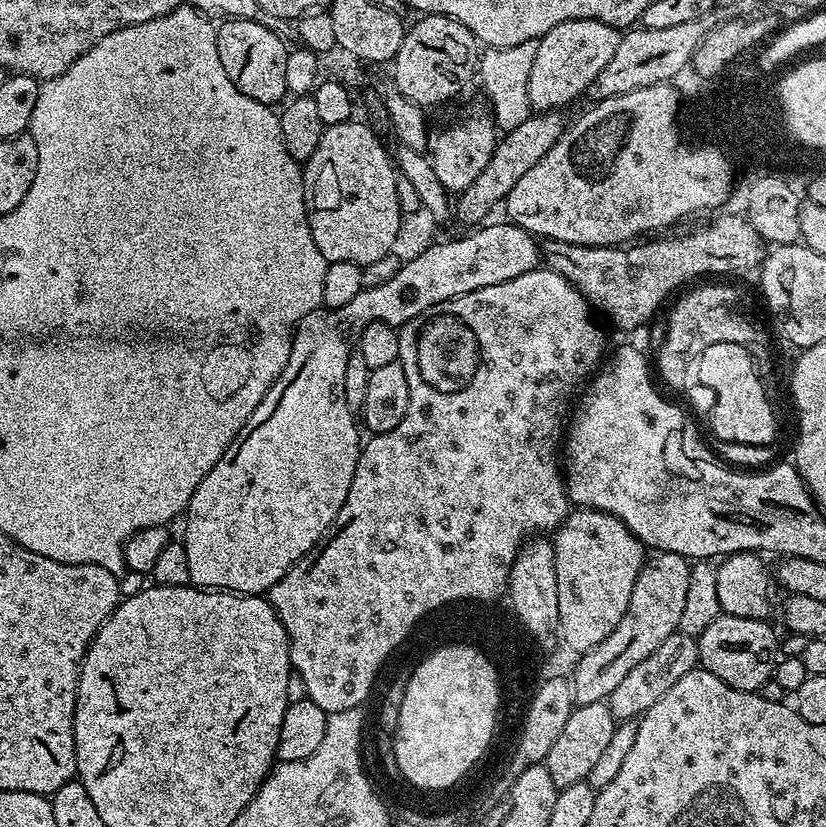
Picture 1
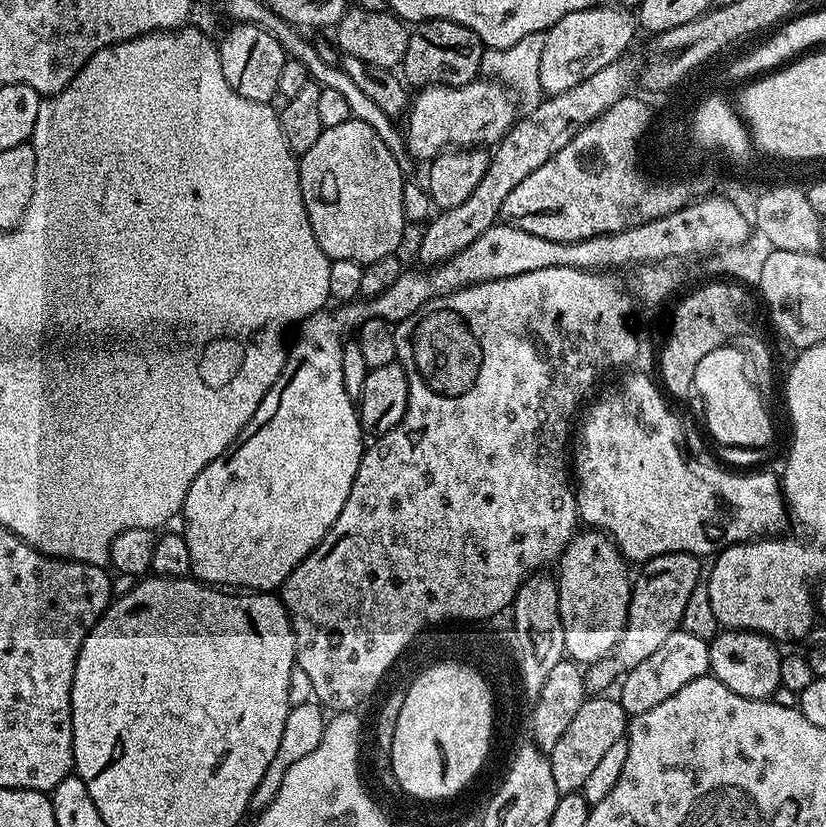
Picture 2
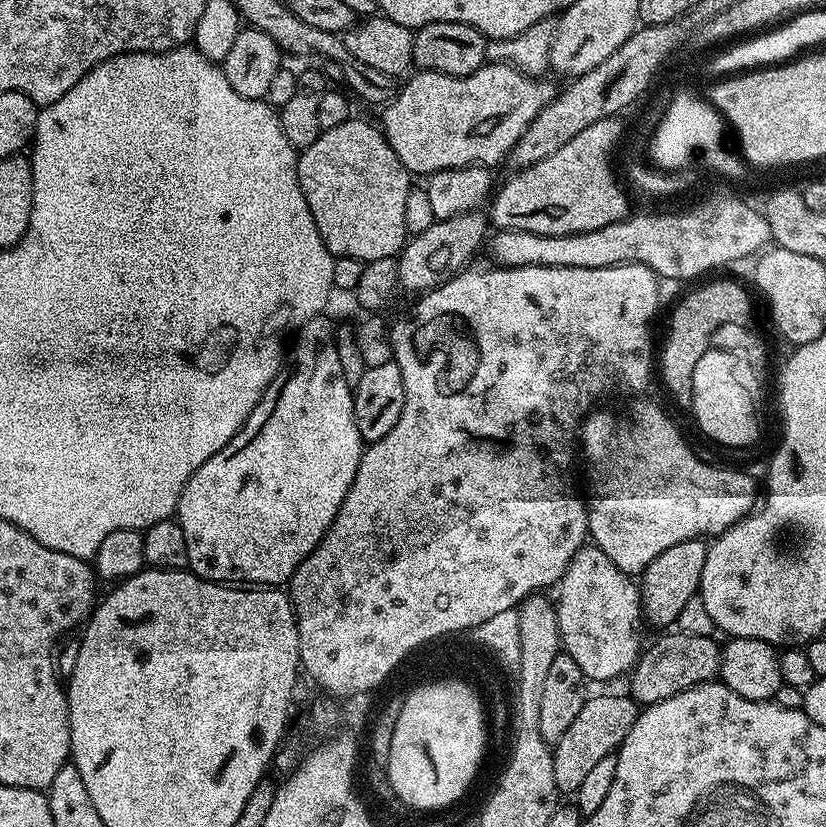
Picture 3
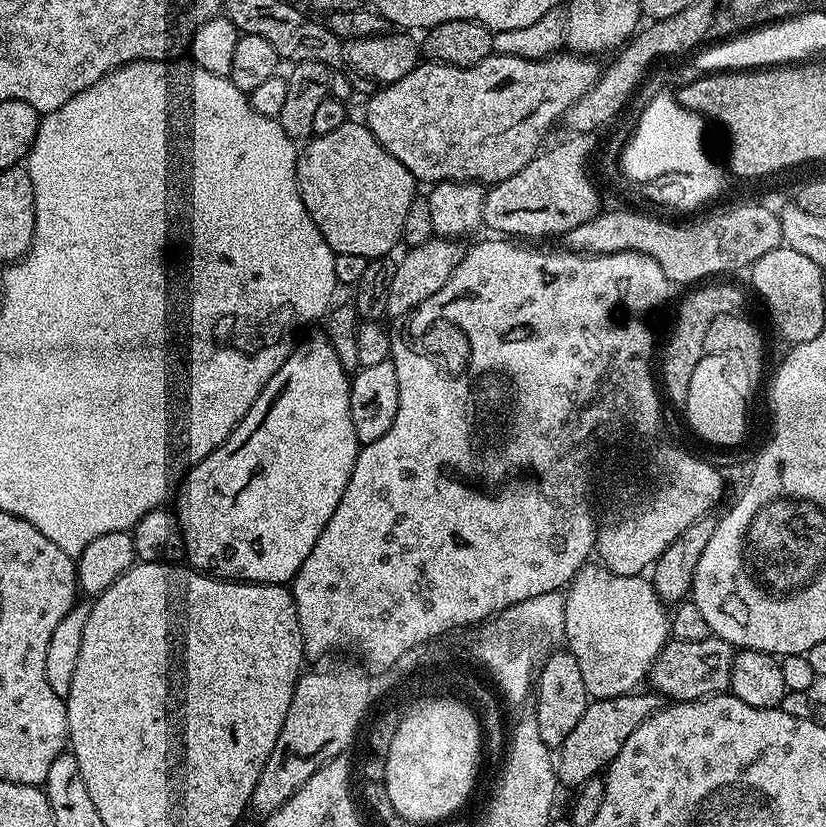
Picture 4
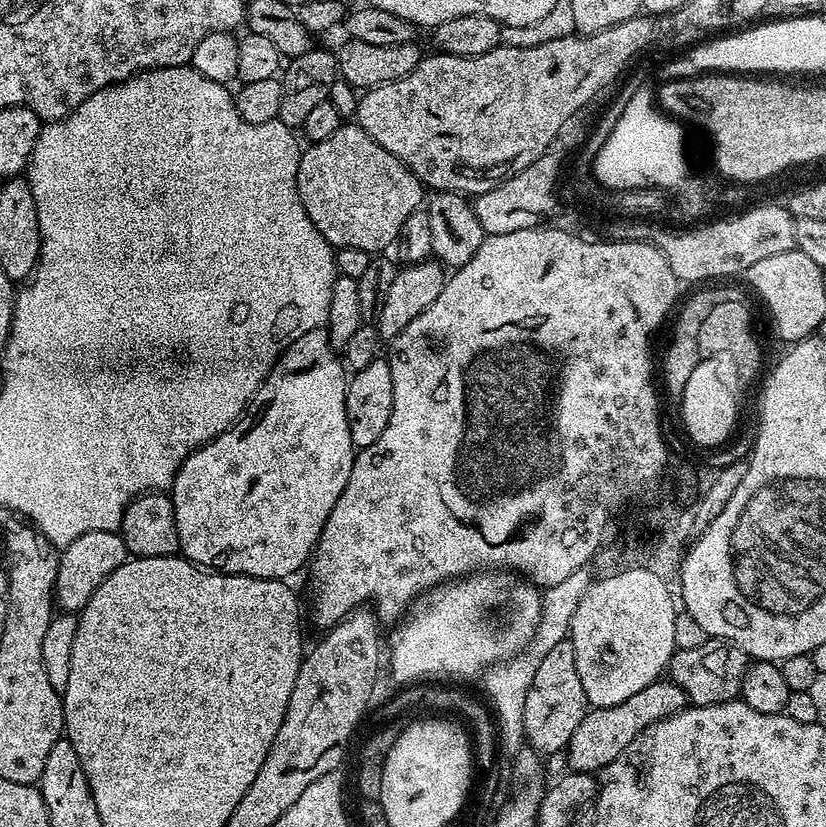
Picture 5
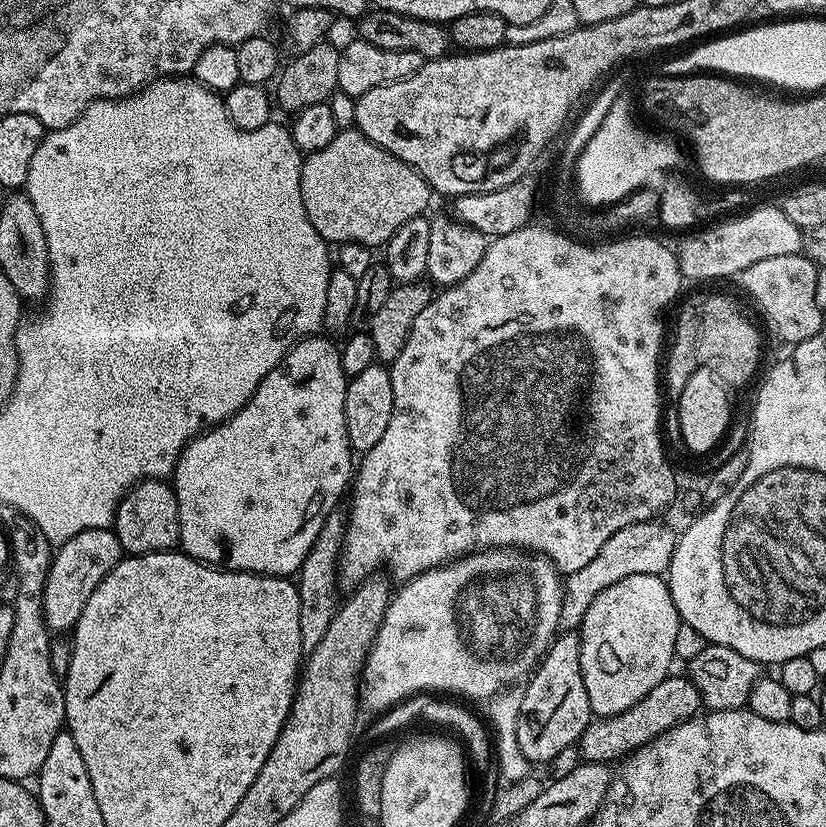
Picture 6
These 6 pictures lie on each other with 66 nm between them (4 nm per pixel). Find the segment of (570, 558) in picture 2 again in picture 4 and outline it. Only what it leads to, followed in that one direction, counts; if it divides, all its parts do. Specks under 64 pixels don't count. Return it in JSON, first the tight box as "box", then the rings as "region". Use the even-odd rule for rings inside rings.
{"box":[564,562,670,700],"region":[[[589,562],[577,570],[576,577],[566,589],[564,640],[567,651],[578,658],[589,697],[609,700],[615,696],[627,696],[629,692],[639,689],[669,639],[670,612],[654,590],[651,579],[643,575],[615,576],[599,562]]]}

